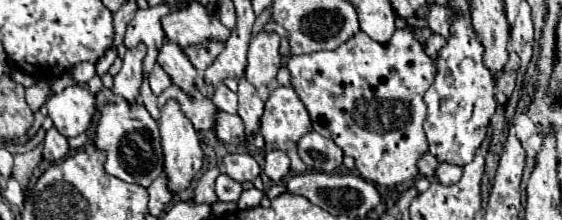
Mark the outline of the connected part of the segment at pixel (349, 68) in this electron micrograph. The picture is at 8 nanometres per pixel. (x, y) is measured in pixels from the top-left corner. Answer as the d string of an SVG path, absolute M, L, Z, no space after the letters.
M409 27L397 29L391 41L383 45L359 31L347 45L339 45L335 51L293 55L291 61L287 61L287 67L293 75L293 89L311 115L313 129L319 135L333 139L345 155L353 157L355 167L365 181L373 181L375 185L397 185L419 175L417 159L427 153L427 137L423 133L427 107L423 95L435 77L435 63L425 55L425 45L411 35Z

